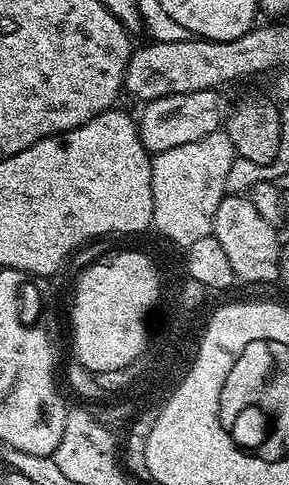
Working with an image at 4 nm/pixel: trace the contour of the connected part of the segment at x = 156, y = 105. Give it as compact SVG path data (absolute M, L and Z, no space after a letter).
M205 88L202 92L192 94L168 94L164 98L156 98L145 105L142 116L137 117L138 133L142 145L147 152L157 154L164 150L172 150L176 146L188 146L188 142L196 142L208 134L219 131L223 127L224 117L228 112L228 103L221 91Z

